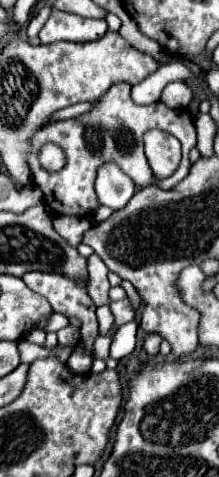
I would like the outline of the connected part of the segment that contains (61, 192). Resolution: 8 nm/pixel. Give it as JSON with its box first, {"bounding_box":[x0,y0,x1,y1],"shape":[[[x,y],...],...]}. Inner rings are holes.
{"bounding_box":[29,83,197,215],"shape":[[[117,83],[113,85],[99,101],[99,105],[79,117],[73,119],[65,119],[65,121],[55,121],[49,123],[49,127],[43,127],[41,131],[37,131],[31,139],[33,151],[29,155],[29,165],[35,177],[35,183],[41,187],[43,195],[45,195],[45,205],[55,213],[55,215],[89,215],[91,211],[95,211],[99,207],[97,195],[95,195],[95,171],[103,165],[113,161],[125,175],[129,175],[135,183],[137,189],[149,187],[149,185],[157,185],[161,189],[173,189],[179,181],[183,181],[189,173],[189,151],[197,145],[197,137],[195,137],[195,125],[193,125],[193,117],[187,109],[169,109],[165,107],[161,101],[159,103],[151,103],[151,105],[135,105],[129,97],[131,85],[129,83]],[[149,129],[161,129],[167,131],[171,135],[175,135],[181,141],[183,147],[183,159],[179,169],[167,177],[157,181],[153,171],[149,169],[149,163],[145,159],[145,151],[143,151],[143,135]],[[45,143],[55,143],[57,147],[61,147],[65,151],[65,167],[61,171],[49,173],[41,167],[39,163],[39,149]]]}

